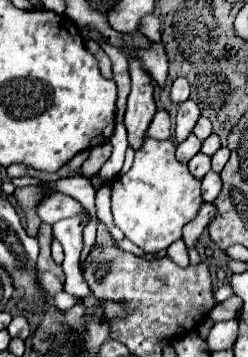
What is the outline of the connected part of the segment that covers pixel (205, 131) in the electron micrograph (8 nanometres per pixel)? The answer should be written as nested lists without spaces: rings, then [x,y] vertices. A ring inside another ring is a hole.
[[[200,118],[192,130],[200,140],[206,140],[212,134],[212,122],[208,118]]]

